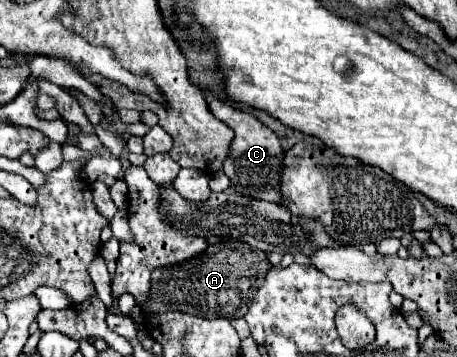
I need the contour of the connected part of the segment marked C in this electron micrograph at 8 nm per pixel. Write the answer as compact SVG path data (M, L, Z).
M203 89L203 93L209 103L211 113L235 131L235 139L231 143L231 155L223 165L223 171L231 179L231 185L241 195L279 203L281 201L279 177L281 177L281 169L283 169L283 149L281 149L277 135L269 127L265 127L259 119L255 119L251 113L245 113L241 109L235 109L231 105L215 99L215 95L209 89Z

